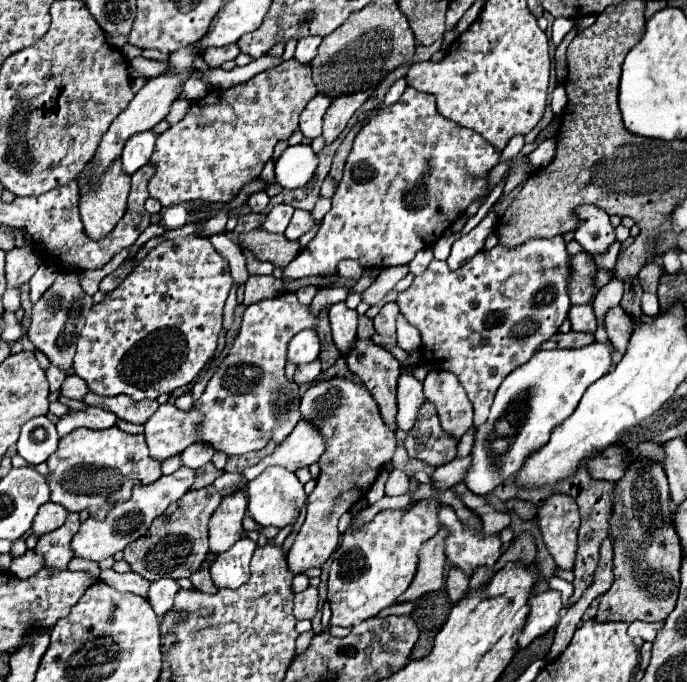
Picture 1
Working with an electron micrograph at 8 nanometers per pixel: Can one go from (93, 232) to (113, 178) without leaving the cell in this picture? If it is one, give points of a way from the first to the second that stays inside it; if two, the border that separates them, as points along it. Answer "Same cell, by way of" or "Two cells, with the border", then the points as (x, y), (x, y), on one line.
Same cell, by way of (113, 192)

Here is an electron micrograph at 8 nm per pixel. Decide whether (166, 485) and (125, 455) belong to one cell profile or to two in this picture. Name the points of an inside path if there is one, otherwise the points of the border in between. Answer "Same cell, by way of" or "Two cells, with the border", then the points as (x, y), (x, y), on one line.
Two cells, with the border (90, 517), (104, 520), (105, 516), (108, 516), (108, 513), (111, 511), (111, 508), (125, 503), (132, 496), (134, 487), (149, 485), (159, 479)

